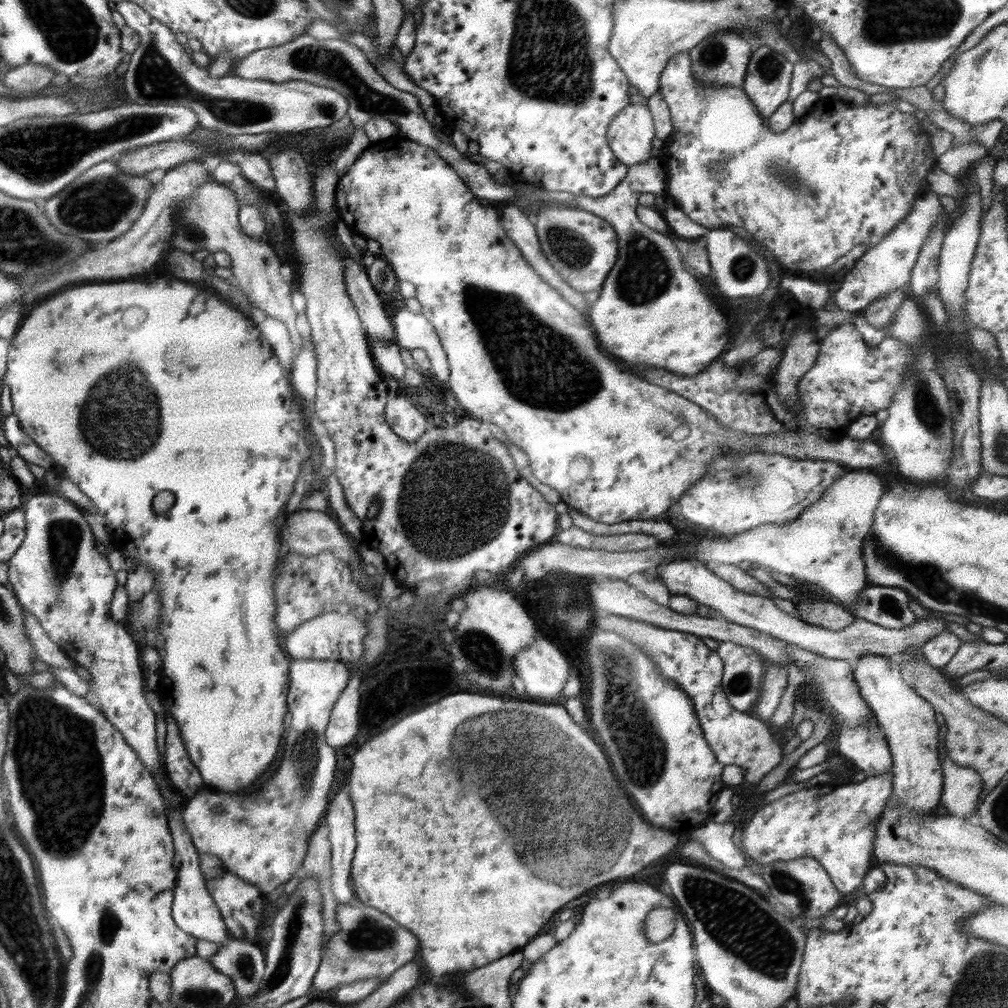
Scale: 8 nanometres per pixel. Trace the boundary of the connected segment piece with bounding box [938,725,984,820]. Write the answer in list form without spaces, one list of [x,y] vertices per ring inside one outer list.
[[[939,726],[939,758],[943,770],[943,791],[941,804],[954,817],[975,820],[978,798],[984,789],[981,776],[967,766],[960,766],[952,762],[945,753],[943,740],[947,733],[947,726]]]

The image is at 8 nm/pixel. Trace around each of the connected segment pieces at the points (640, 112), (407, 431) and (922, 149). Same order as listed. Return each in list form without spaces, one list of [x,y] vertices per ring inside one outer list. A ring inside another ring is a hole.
[[[630,103],[610,123],[607,141],[614,156],[626,167],[650,160],[656,130],[653,116],[645,104]]]
[[[397,394],[388,400],[384,408],[385,419],[389,427],[406,443],[420,441],[426,431],[428,420],[405,396]]]
[[[679,52],[672,56],[671,60],[660,73],[659,90],[661,97],[669,106],[673,131],[672,134],[665,136],[662,158],[665,160],[664,172],[667,174],[667,194],[675,202],[676,206],[686,214],[690,220],[701,224],[711,231],[724,229],[727,224],[744,228],[750,232],[753,238],[760,242],[767,250],[772,252],[783,271],[799,274],[799,272],[820,272],[826,266],[832,266],[838,258],[846,256],[854,246],[866,244],[866,248],[876,246],[899,222],[911,212],[915,200],[925,192],[928,187],[927,174],[930,173],[937,163],[937,158],[932,152],[929,134],[919,125],[919,115],[904,113],[898,110],[895,99],[873,99],[864,106],[854,105],[837,98],[819,98],[815,102],[812,110],[803,116],[802,121],[792,123],[785,132],[772,132],[769,127],[768,118],[764,118],[749,99],[749,96],[741,88],[733,86],[703,86],[692,76],[691,58],[687,52]],[[766,210],[770,210],[780,226],[768,226]]]

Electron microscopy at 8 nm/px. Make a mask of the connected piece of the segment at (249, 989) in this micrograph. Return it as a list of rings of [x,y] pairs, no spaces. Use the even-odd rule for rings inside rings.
[[[230,937],[221,943],[220,948],[217,948],[217,952],[209,958],[209,961],[220,974],[228,976],[236,990],[236,1001],[249,1002],[258,993],[258,987],[261,986],[265,973],[265,951],[260,944]]]

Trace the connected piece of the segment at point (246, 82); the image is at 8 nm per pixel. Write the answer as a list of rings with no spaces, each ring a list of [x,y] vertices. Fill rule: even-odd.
[[[128,1],[116,2],[116,10],[123,14],[124,24],[136,34],[141,41],[138,48],[130,57],[130,62],[125,68],[124,88],[132,103],[141,105],[182,105],[191,108],[198,117],[198,122],[203,127],[213,131],[222,131],[229,135],[237,134],[262,134],[263,132],[301,132],[313,128],[325,128],[336,120],[344,118],[349,112],[349,100],[337,90],[318,86],[304,80],[290,80],[286,82],[272,82],[252,80],[236,75],[224,75],[220,78],[212,78],[206,67],[196,65],[192,56],[184,51],[184,47],[175,39],[175,34],[157,22],[137,4]]]

